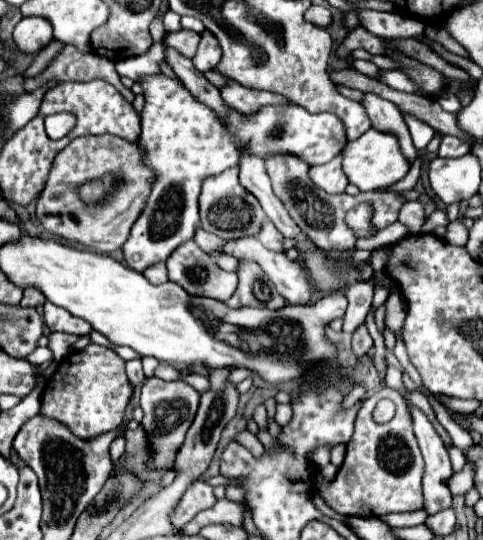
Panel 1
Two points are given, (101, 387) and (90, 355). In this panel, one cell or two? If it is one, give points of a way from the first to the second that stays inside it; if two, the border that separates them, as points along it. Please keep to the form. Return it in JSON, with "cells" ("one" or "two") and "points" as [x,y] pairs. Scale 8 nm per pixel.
{"cells":"one","points":[[95,372]]}

